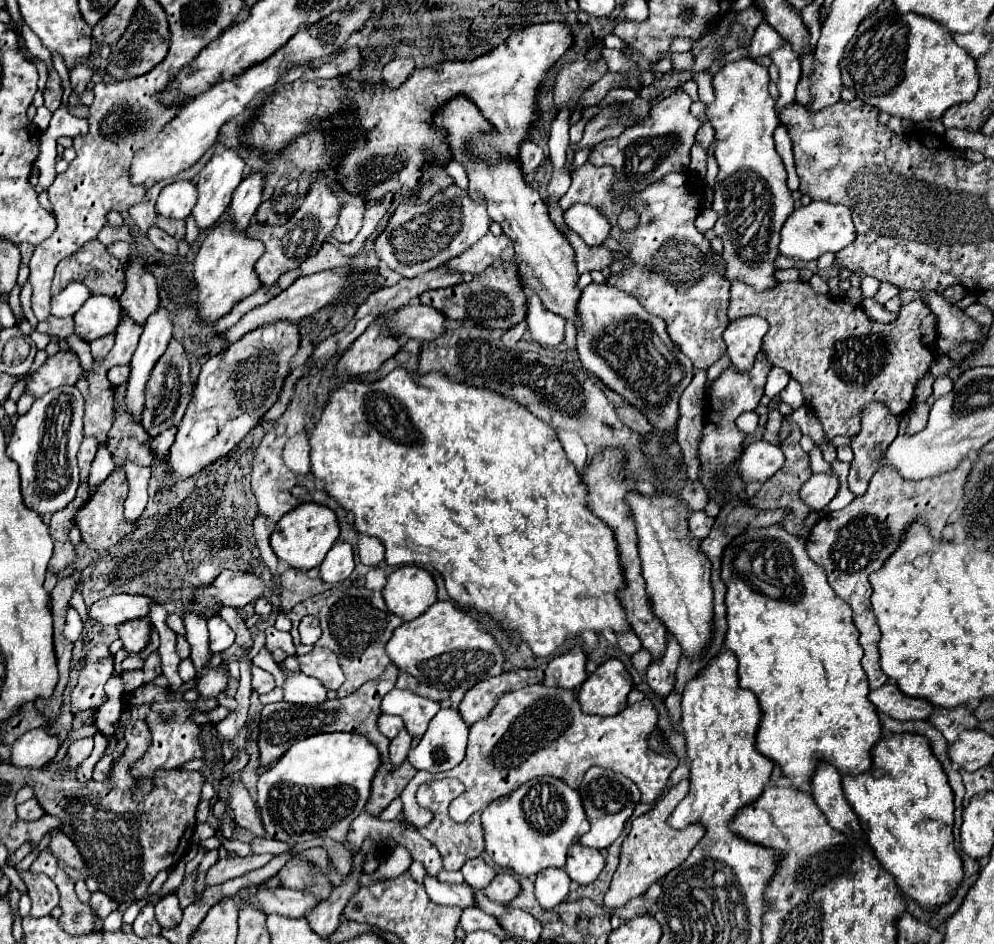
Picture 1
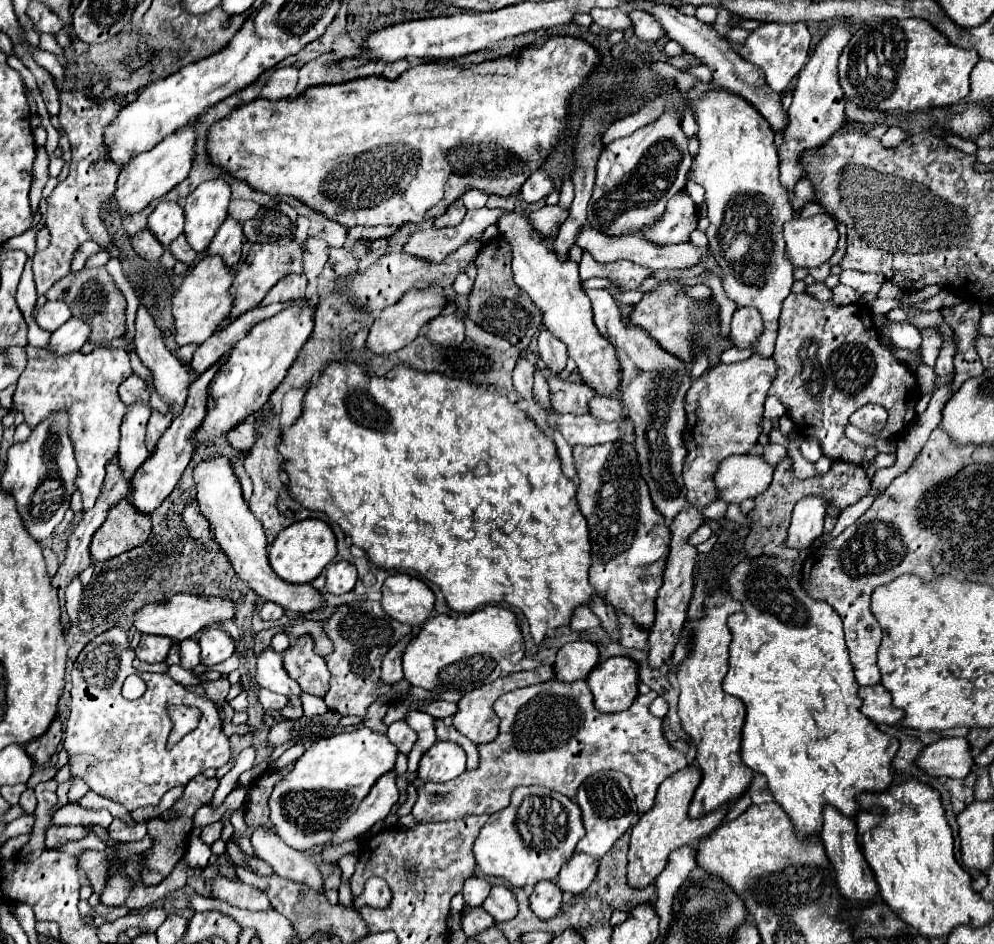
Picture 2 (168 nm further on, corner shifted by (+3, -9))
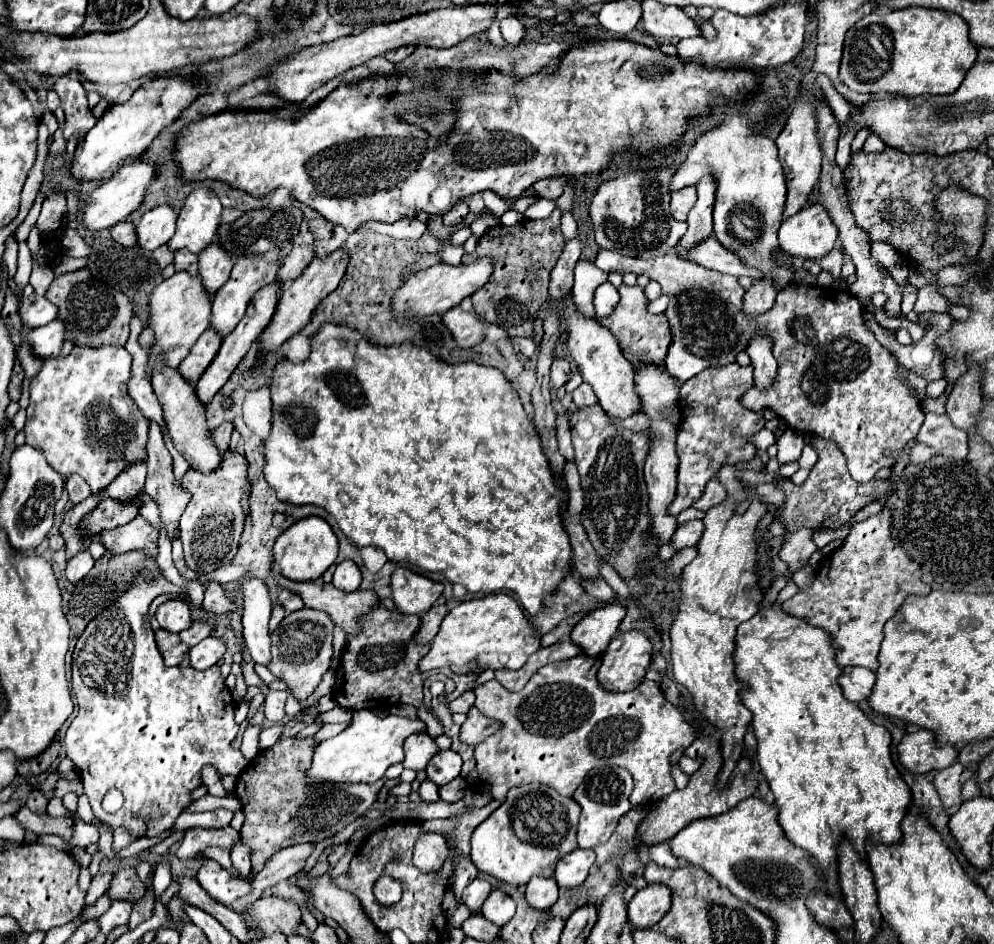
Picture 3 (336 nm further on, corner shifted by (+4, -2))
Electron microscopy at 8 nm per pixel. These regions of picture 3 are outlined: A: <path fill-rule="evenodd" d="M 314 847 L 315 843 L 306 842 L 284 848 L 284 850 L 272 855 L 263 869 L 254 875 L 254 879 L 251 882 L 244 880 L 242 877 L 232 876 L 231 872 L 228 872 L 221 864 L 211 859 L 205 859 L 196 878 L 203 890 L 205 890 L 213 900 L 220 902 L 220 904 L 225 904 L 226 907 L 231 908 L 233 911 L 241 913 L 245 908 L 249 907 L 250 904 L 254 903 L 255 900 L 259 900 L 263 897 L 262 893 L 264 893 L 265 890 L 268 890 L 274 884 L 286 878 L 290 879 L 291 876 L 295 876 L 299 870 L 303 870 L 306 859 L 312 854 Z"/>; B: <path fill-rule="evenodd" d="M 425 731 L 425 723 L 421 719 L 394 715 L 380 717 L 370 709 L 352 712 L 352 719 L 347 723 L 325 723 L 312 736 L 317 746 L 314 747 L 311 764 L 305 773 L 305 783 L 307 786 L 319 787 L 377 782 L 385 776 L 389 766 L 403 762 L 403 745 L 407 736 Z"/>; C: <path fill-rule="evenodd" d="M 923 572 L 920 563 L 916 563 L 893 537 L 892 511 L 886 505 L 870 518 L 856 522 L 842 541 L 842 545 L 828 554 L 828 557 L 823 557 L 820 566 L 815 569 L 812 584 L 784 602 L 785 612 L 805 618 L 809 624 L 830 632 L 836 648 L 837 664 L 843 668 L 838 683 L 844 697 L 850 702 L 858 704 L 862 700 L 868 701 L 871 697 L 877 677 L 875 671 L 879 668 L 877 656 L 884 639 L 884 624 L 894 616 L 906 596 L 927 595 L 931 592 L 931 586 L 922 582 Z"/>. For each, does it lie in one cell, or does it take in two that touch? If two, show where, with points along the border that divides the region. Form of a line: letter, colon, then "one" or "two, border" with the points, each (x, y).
A: two, border (251, 882), (251, 891), (246, 895), (240, 896), (231, 907)
B: two, border (350, 722), (336, 735), (317, 743)
C: two, border (843, 668), (861, 666), (868, 667), (874, 672)

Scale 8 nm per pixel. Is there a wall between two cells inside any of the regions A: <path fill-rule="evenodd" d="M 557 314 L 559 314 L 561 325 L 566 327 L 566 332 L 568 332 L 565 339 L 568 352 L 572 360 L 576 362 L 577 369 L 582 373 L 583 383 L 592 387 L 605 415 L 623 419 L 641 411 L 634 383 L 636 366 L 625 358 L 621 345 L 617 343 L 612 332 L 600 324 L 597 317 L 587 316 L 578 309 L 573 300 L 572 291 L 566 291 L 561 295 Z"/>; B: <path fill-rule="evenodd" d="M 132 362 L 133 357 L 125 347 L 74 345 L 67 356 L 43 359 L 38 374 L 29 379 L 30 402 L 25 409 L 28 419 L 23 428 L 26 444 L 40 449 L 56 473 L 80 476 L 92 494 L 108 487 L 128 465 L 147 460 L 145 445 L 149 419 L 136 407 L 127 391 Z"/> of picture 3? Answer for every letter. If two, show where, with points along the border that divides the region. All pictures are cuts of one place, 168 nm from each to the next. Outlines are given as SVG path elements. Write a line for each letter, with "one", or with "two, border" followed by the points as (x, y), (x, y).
A: one
B: one

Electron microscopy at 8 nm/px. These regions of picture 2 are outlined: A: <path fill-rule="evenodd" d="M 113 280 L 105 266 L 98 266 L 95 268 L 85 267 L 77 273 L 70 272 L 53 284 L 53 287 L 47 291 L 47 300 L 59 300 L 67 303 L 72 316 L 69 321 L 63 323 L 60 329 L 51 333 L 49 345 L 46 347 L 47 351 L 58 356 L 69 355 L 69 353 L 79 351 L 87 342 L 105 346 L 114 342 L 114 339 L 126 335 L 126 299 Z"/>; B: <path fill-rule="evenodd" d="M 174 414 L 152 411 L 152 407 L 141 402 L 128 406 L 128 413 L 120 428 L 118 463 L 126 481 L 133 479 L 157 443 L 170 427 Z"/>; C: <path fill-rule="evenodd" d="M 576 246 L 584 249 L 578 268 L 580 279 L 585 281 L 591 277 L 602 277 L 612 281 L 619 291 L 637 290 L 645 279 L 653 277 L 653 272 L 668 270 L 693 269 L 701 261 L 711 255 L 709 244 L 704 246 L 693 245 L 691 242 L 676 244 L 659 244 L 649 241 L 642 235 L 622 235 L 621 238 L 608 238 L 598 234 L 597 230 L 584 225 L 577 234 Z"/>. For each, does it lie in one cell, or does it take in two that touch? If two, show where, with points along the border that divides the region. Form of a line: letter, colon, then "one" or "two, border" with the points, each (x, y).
A: two, border (72, 316), (81, 318), (88, 325), (88, 341)
B: two, border (152, 411), (146, 422), (143, 440), (146, 449), (150, 453)
C: two, border (584, 251), (587, 250), (598, 261), (626, 259), (647, 266), (654, 271)

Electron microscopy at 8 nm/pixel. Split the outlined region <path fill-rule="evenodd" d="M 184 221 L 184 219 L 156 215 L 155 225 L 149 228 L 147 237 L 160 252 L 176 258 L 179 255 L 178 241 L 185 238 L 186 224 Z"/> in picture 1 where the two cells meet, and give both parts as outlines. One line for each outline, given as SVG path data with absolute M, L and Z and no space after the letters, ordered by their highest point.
M156 215L155 225L179 241L185 238L186 224L184 221L184 219L165 218L164 216Z
M156 225L151 226L147 231L147 237L160 252L169 254L172 258L178 257L178 240L168 235L164 230L161 230L161 228L156 227Z

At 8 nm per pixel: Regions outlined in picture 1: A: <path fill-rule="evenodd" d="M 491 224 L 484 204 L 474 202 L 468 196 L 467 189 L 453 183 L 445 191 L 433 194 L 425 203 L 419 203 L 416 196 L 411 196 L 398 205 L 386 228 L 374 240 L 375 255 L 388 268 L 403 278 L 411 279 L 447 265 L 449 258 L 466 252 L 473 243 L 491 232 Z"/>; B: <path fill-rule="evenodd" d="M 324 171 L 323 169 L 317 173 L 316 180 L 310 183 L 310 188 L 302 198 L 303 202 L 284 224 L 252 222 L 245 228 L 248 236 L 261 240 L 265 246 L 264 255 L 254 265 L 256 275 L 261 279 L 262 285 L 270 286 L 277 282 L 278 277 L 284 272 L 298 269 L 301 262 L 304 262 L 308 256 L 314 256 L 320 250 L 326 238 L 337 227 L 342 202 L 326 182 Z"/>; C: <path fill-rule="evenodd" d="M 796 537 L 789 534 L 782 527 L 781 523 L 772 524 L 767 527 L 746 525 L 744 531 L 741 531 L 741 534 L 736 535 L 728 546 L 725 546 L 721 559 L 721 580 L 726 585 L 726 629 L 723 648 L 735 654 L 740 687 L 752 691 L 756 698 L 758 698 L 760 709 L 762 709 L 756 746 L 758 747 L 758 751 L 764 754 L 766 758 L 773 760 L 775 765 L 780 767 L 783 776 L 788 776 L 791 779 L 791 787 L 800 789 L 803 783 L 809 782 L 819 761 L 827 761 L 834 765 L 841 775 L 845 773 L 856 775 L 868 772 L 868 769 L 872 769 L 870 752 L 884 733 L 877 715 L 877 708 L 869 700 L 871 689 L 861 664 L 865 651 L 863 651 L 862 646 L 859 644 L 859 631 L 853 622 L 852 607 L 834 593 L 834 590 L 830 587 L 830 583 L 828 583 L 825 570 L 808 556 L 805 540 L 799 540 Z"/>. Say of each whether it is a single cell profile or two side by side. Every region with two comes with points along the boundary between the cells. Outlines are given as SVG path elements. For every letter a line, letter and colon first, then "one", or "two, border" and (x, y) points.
A: one
B: one
C: one

